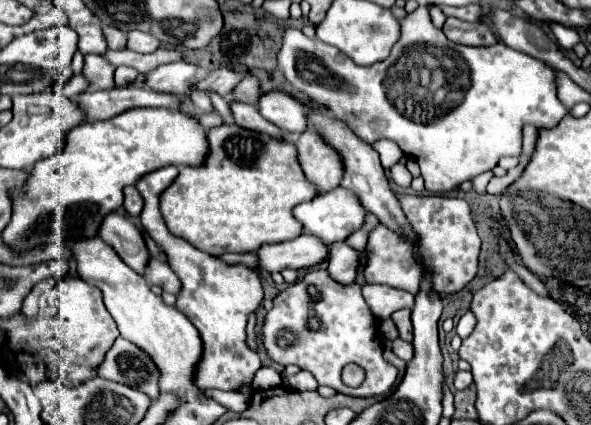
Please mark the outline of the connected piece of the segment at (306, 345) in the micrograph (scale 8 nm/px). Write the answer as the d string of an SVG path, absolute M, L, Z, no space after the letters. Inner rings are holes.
M310 270L302 280L288 284L274 298L274 308L266 314L264 324L262 324L262 344L274 362L278 362L282 366L288 366L288 364L300 366L302 370L312 372L312 376L318 380L318 384L330 386L336 392L348 394L348 396L360 396L360 398L386 396L392 390L398 372L392 364L388 364L382 358L382 340L380 340L380 332L376 326L378 326L378 320L372 316L368 304L364 302L360 284L342 286L342 284L336 284L328 276L326 270ZM348 362L356 362L368 372L368 380L364 380L358 388L348 388L340 380L340 372Z

